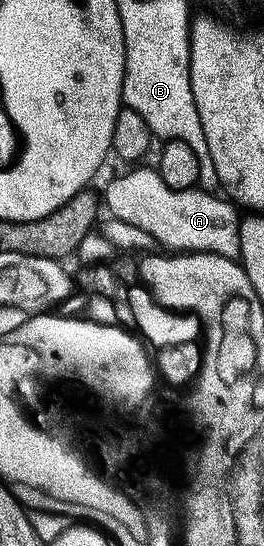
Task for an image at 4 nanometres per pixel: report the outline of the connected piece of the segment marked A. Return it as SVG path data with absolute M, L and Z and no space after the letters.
M131 169L128 175L115 179L107 187L107 199L105 195L105 207L111 210L111 219L125 221L125 225L137 225L141 233L149 233L149 237L160 248L171 253L190 253L193 255L219 255L222 259L239 259L239 225L240 212L234 202L226 198L218 199L218 194L202 189L193 191L174 191L165 185L165 181L159 176L158 170L139 171L143 169Z

